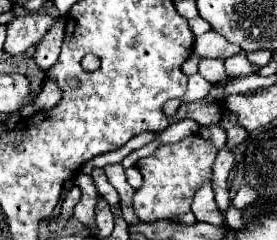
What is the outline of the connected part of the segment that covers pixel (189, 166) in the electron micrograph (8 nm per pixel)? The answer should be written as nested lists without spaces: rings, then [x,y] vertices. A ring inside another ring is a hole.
[[[193,134],[175,144],[163,144],[155,154],[145,156],[137,162],[139,172],[143,174],[143,186],[135,192],[133,208],[141,222],[155,220],[173,220],[179,224],[195,224],[191,212],[191,198],[195,190],[211,178],[211,166],[217,156],[217,148],[205,140],[201,134]]]

